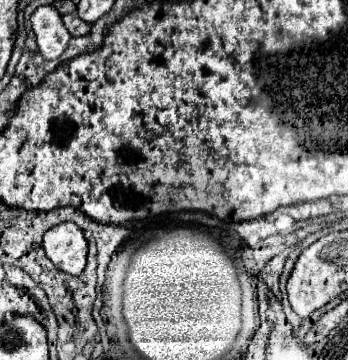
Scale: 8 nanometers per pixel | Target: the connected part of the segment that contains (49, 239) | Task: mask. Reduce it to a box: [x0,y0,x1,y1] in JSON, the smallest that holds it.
[42,222,88,276]

